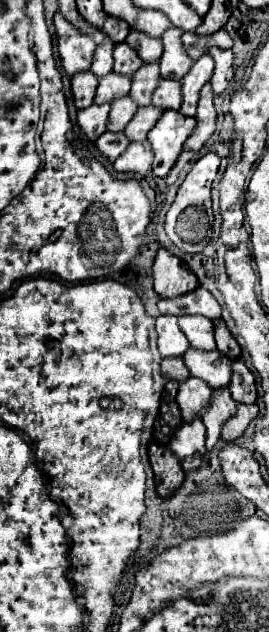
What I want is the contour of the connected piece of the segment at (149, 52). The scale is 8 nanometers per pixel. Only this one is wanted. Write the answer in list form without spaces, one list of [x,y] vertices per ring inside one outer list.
[[[131,30],[129,36],[125,38],[125,42],[129,44],[129,48],[133,48],[141,56],[141,60],[145,64],[159,62],[161,54],[163,54],[163,44],[159,38],[151,38],[151,36],[137,32],[137,30]]]

